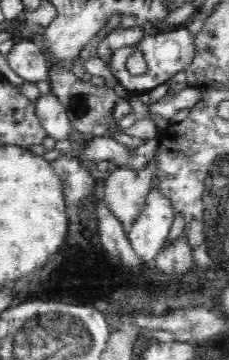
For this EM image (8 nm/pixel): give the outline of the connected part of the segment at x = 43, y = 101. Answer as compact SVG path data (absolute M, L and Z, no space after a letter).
M52 93L41 95L35 103L36 116L41 126L45 128L46 136L57 140L57 142L69 139L73 127L66 110L58 101L58 97Z

